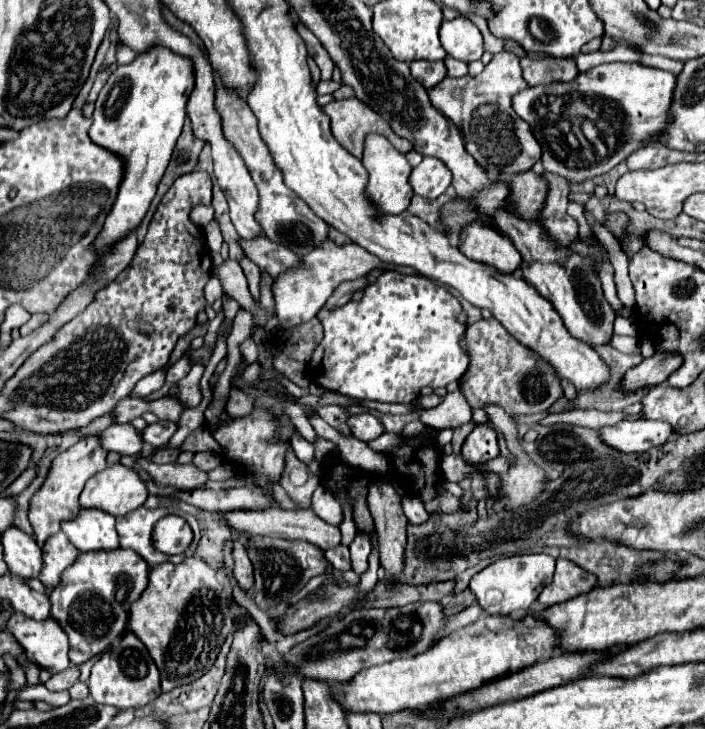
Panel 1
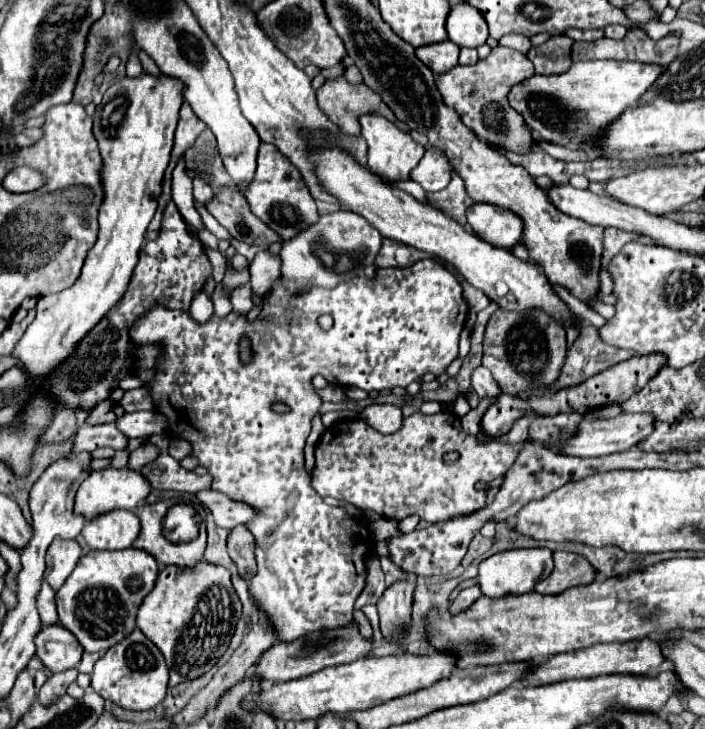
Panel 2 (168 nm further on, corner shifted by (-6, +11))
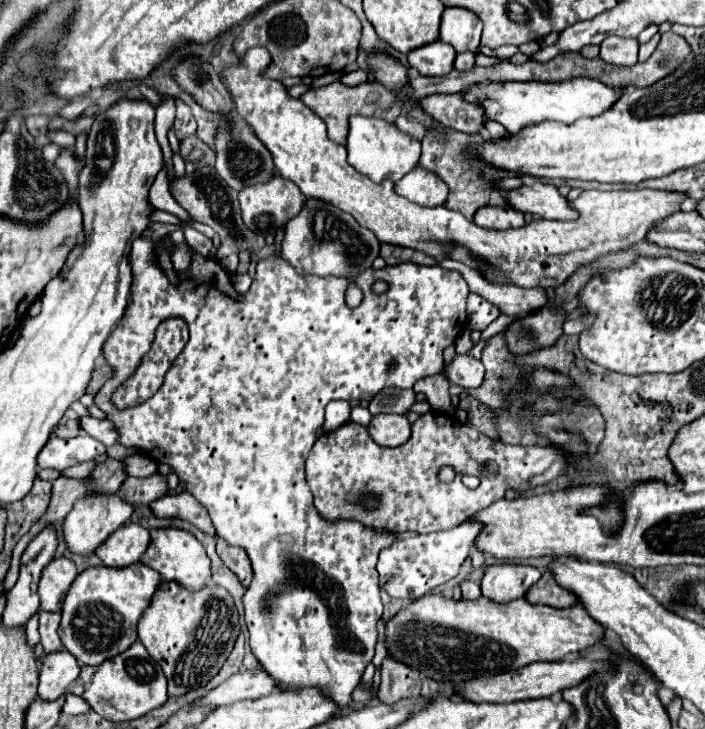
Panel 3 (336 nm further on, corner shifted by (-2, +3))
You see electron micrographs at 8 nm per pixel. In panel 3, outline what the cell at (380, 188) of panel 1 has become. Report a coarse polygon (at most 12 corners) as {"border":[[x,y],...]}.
{"border":[[350,117],[348,163],[400,181],[420,141],[374,117]]}

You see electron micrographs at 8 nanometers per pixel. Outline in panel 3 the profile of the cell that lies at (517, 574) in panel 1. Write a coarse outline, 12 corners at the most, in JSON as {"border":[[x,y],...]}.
{"border":[[492,565],[482,595],[496,603],[526,595],[542,572],[530,565]]}

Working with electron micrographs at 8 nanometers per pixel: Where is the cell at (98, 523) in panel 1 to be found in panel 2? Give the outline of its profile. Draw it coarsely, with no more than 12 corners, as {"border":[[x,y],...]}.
{"border":[[134,511],[88,521],[90,549],[128,549],[140,535]]}

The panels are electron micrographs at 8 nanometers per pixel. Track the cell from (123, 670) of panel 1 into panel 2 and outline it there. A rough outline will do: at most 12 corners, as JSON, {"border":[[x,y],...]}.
{"border":[[140,629],[108,649],[92,689],[124,709],[166,697],[168,667]]}

